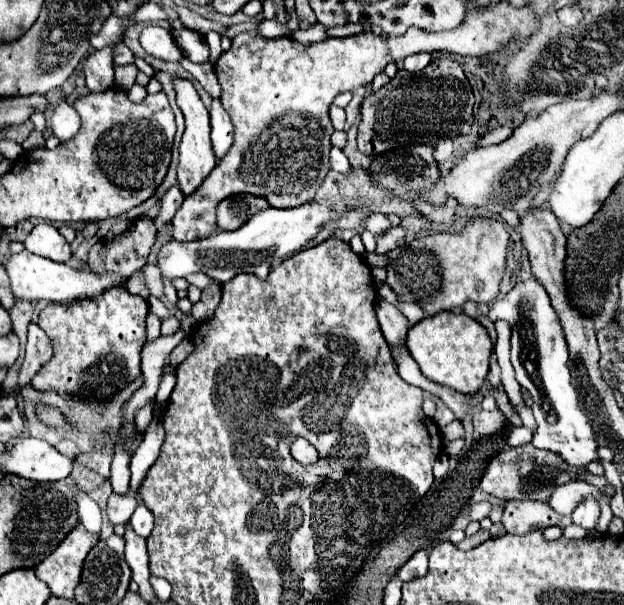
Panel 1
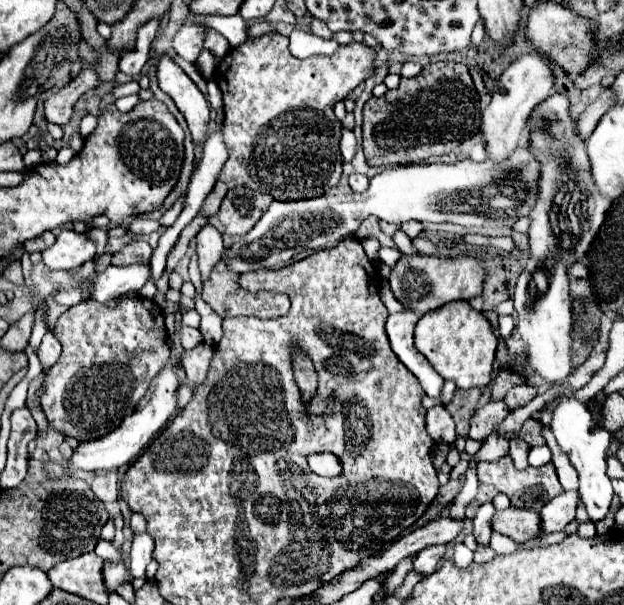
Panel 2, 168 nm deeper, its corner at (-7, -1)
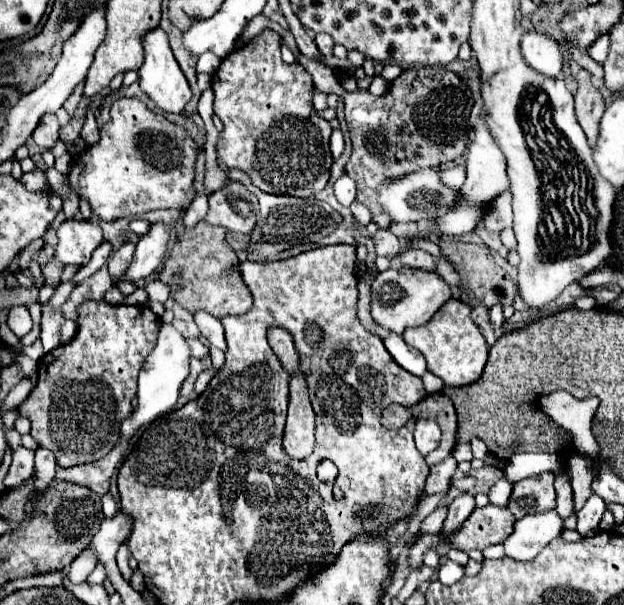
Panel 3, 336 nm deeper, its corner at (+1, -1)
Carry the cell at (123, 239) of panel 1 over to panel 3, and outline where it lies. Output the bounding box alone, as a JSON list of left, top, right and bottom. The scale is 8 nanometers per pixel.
[109,242,135,278]

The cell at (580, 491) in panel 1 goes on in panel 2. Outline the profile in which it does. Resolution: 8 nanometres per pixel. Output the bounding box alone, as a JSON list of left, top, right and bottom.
[539,492,577,538]

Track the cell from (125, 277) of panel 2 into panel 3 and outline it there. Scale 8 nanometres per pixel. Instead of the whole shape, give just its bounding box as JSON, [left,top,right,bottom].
[123,224,169,282]

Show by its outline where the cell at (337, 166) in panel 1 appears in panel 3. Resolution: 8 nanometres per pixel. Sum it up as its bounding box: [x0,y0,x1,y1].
[335,174,355,206]

